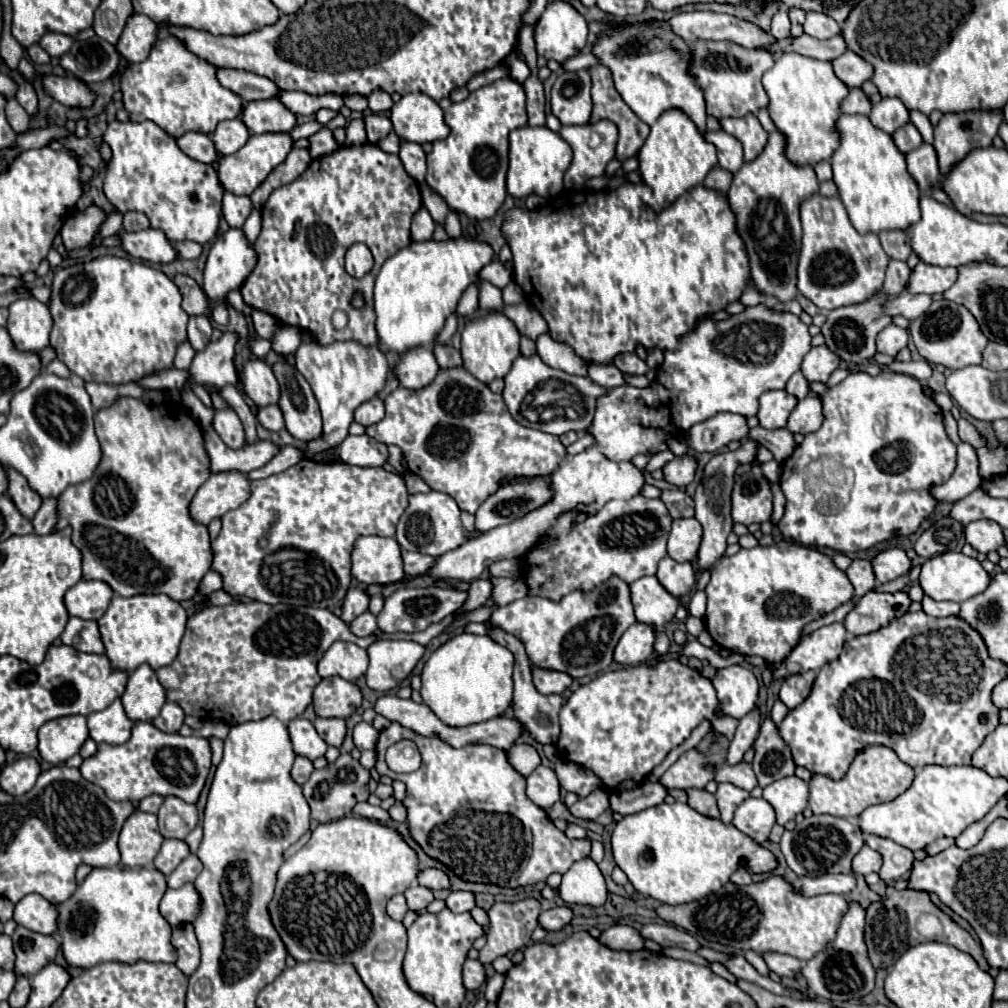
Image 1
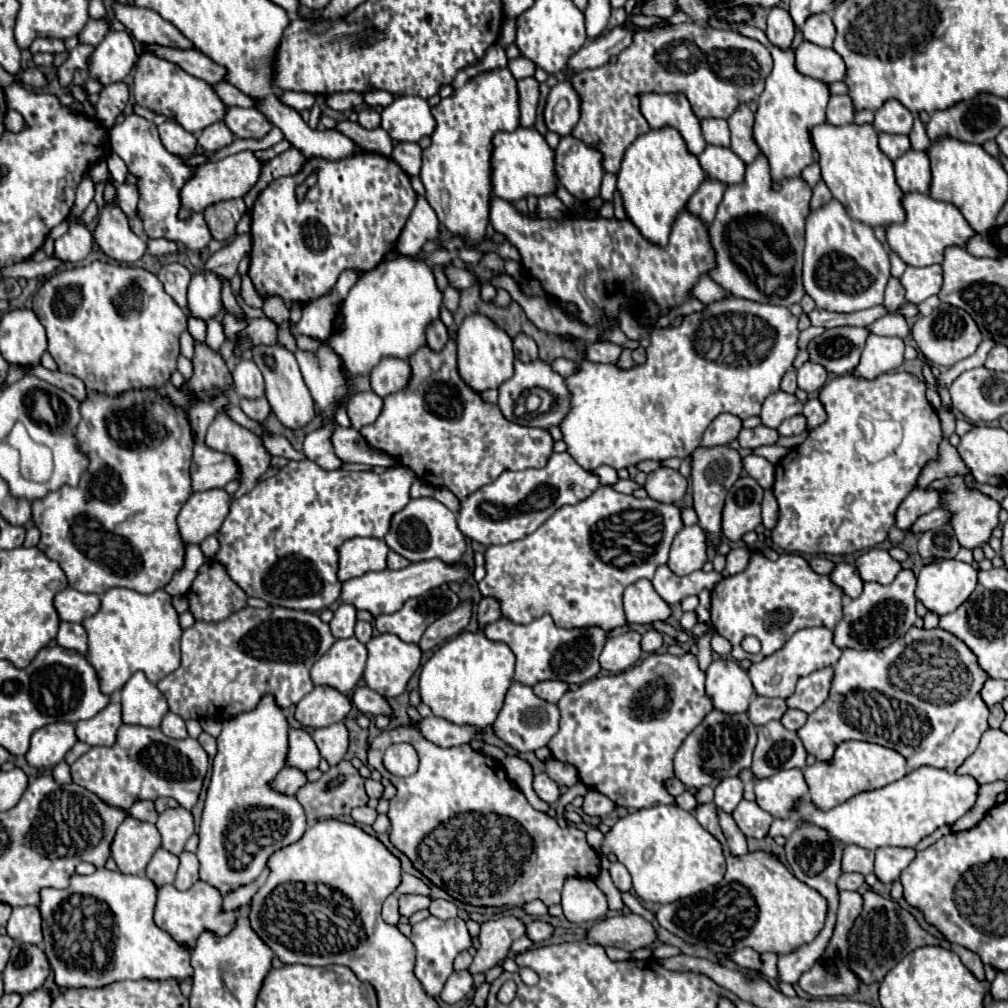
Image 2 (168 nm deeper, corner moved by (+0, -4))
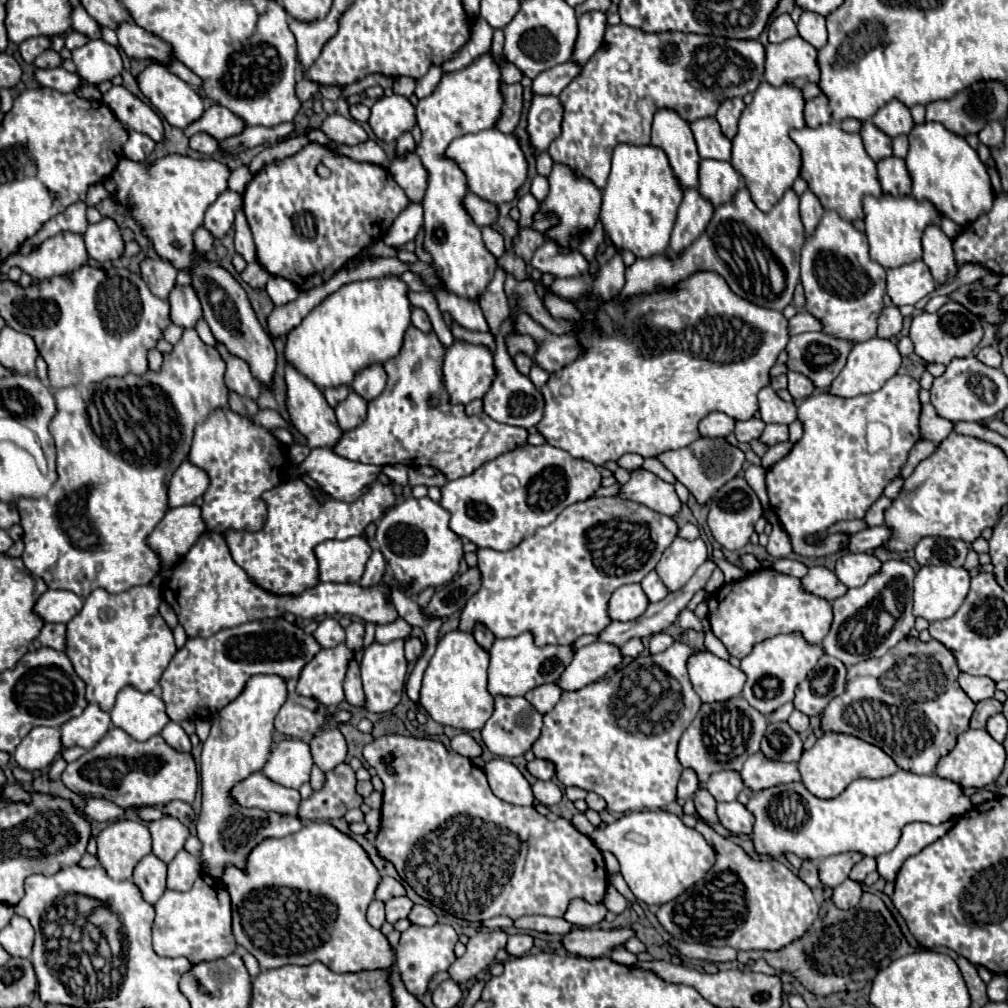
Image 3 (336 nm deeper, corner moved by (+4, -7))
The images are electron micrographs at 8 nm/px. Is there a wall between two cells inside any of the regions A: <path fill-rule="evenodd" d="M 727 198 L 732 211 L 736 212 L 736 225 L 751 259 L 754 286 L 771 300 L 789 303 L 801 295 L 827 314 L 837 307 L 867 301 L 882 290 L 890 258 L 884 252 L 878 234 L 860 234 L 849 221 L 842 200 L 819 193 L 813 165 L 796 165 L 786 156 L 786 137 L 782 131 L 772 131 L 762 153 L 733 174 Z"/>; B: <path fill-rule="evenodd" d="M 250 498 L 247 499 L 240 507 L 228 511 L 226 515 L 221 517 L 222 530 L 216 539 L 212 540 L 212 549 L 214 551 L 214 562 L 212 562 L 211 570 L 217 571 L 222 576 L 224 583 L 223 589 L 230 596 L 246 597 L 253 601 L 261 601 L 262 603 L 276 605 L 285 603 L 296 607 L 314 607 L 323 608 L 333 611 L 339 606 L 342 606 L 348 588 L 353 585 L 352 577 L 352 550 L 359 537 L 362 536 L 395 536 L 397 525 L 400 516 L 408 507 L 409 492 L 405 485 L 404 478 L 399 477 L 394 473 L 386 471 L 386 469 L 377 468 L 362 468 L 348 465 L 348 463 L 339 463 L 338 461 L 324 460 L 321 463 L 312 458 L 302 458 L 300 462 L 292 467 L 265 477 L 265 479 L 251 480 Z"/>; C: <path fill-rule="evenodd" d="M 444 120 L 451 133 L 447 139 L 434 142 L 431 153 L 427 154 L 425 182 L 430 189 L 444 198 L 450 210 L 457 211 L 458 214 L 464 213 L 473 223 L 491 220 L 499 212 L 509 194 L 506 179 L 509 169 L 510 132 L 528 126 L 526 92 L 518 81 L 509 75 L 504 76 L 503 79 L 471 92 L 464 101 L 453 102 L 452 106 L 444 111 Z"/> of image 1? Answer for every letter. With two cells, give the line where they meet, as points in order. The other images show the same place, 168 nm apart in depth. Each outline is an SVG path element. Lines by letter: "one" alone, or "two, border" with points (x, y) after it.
A: two, border (818, 192), (809, 195), (798, 206), (800, 247), (796, 259), (796, 289), (800, 294)
B: one
C: one

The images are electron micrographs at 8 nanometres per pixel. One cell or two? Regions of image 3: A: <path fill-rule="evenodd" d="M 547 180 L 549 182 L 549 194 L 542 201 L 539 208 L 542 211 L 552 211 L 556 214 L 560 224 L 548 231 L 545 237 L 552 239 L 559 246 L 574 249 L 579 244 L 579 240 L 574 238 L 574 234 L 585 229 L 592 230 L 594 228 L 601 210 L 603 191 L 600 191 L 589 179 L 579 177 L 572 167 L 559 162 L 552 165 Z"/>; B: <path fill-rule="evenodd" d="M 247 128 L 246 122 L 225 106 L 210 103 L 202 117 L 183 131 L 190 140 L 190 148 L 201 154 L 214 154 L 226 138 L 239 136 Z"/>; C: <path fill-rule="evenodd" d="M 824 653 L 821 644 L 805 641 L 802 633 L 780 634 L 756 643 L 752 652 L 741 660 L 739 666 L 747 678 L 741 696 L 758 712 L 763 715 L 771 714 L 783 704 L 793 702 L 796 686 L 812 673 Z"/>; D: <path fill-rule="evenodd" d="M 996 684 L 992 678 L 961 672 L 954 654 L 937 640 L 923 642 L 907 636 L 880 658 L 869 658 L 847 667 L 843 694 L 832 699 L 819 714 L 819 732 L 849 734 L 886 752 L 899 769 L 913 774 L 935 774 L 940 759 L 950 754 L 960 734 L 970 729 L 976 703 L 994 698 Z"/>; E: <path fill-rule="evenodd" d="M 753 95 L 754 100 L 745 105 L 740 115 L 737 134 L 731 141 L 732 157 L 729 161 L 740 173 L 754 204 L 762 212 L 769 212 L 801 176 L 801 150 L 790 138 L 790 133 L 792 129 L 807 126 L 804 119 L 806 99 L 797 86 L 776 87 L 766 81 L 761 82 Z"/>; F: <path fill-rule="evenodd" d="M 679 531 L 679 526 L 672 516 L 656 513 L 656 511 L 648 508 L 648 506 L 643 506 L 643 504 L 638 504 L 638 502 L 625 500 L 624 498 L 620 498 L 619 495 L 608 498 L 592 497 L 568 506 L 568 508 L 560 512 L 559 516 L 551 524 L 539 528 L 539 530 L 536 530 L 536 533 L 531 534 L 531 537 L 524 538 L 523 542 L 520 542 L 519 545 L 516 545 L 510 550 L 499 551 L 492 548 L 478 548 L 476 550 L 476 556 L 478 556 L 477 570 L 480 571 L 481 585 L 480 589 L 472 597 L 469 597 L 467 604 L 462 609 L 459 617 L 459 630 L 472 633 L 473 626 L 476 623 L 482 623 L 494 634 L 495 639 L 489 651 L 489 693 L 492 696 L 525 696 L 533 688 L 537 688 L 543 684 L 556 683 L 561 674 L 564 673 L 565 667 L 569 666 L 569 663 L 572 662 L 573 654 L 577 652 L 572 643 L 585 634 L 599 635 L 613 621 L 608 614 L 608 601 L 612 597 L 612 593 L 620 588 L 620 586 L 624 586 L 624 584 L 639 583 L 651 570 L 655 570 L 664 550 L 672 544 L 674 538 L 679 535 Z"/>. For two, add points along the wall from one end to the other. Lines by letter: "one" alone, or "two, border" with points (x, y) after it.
A: one
B: two, border (189, 139), (194, 133), (203, 131), (209, 133), (218, 143)
C: one
D: two, border (961, 672), (956, 679), (959, 687), (975, 703)
E: one
F: two, border (495, 638), (518, 635), (528, 630), (538, 645), (571, 644)

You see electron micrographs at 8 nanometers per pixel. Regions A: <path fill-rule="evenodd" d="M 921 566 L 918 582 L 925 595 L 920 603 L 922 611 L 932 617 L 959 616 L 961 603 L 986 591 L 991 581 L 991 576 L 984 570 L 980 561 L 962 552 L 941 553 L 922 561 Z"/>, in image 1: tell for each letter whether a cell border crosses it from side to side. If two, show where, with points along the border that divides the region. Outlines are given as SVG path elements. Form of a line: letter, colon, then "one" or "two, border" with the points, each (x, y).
A: two, border (925, 595), (927, 594), (936, 600), (954, 600), (960, 603)

